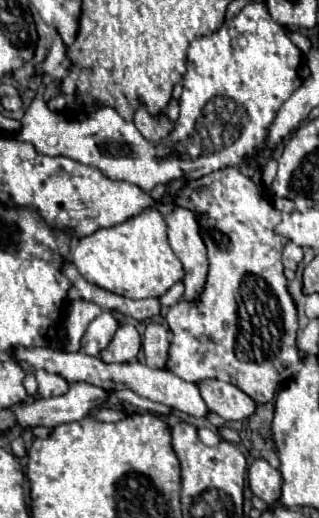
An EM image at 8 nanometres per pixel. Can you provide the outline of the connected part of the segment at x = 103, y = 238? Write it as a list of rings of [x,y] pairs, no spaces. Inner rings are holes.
[[[148,208],[124,224],[100,228],[94,234],[80,238],[65,260],[74,262],[76,280],[84,276],[88,282],[108,292],[136,300],[160,298],[166,290],[184,278],[184,268],[168,246],[164,216],[156,208]]]

